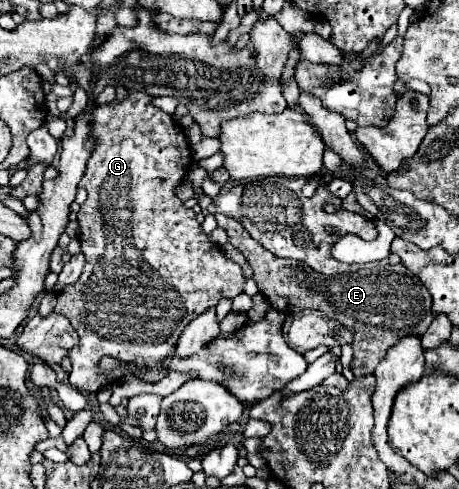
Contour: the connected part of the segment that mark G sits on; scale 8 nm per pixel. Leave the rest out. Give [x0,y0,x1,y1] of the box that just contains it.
[56,91,244,393]

